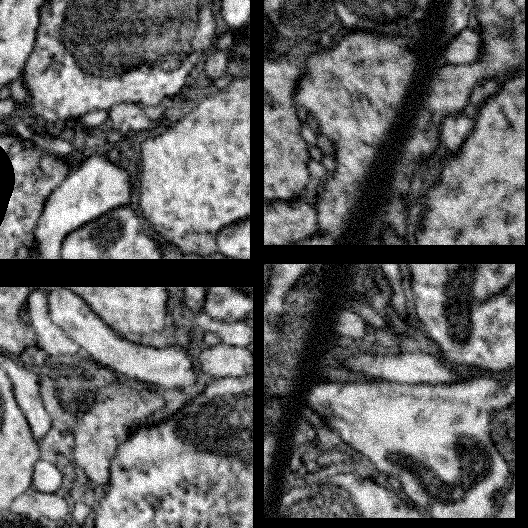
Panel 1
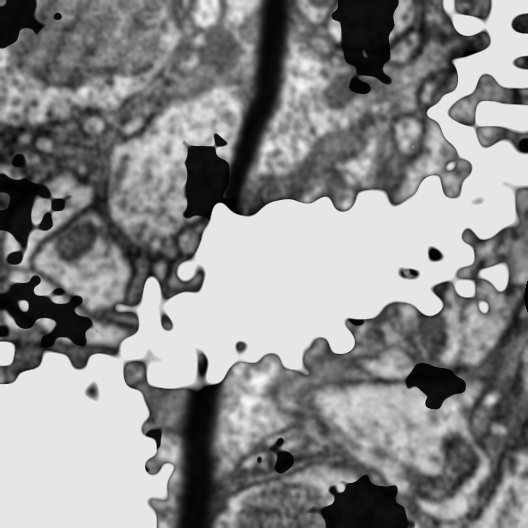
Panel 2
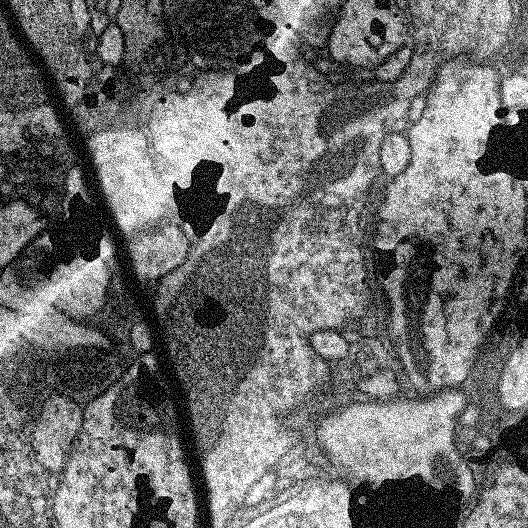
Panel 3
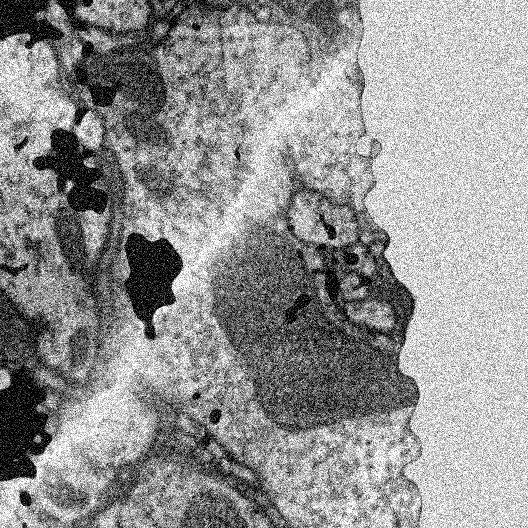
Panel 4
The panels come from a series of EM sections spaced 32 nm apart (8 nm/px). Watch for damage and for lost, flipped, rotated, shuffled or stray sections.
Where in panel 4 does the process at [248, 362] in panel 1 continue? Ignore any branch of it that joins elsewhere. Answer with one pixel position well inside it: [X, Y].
[375, 314]

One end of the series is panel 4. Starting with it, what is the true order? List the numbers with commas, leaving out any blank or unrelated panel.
4, 3, 2, 1

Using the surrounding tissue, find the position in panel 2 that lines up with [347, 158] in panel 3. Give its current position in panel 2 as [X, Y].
[357, 136]

